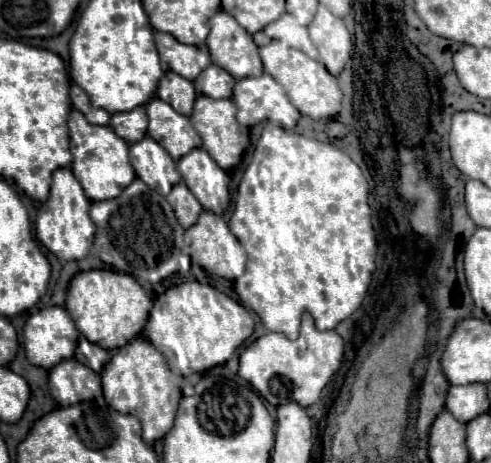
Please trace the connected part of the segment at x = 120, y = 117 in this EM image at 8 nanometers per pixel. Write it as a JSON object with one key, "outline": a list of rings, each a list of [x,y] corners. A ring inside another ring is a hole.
{"outline":[[[135,107],[131,111],[123,113],[113,113],[109,121],[111,129],[125,141],[135,143],[147,133],[147,117],[145,117],[145,107]]]}

